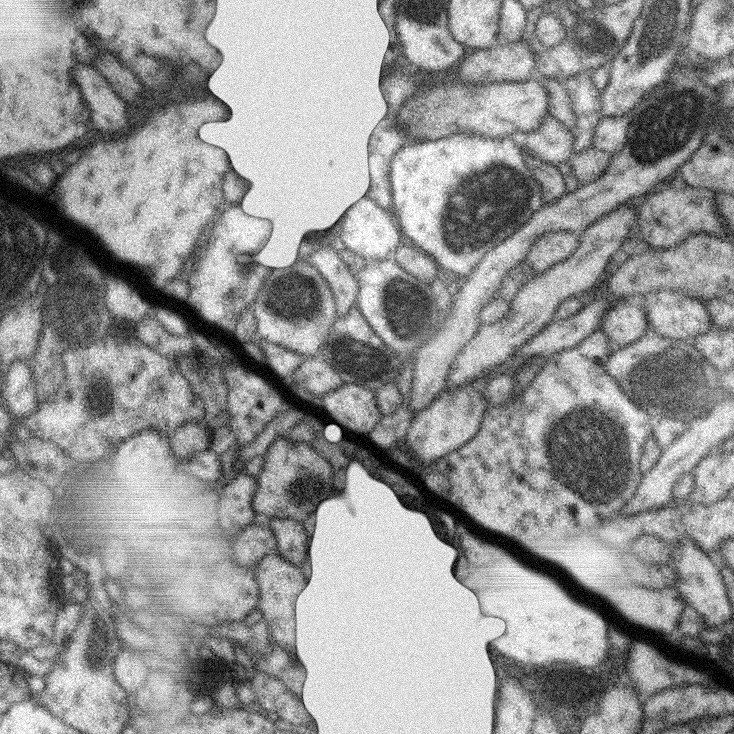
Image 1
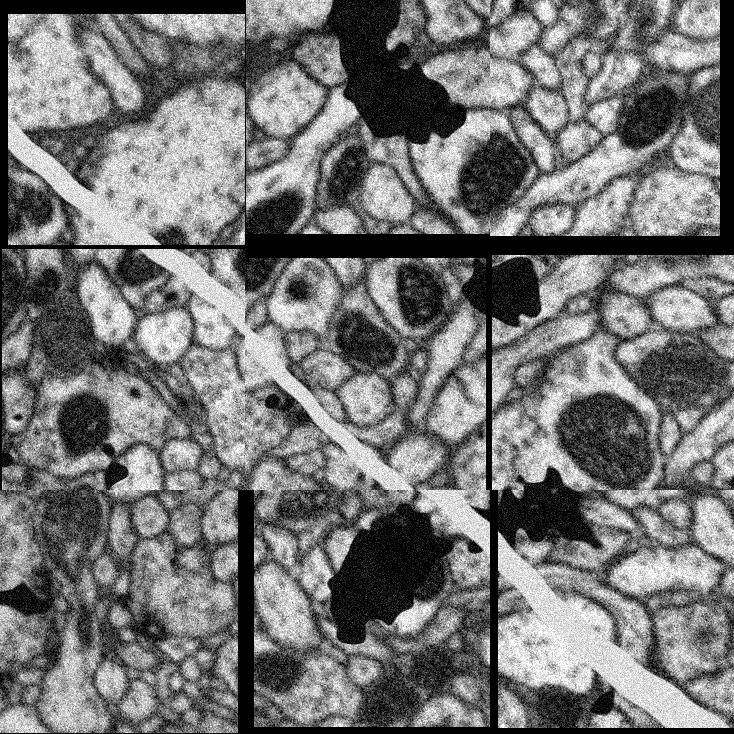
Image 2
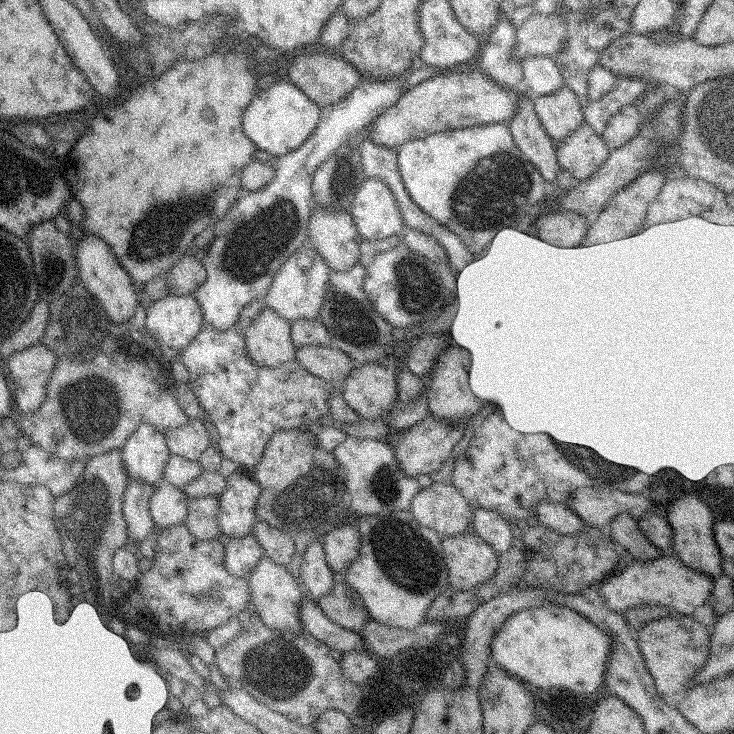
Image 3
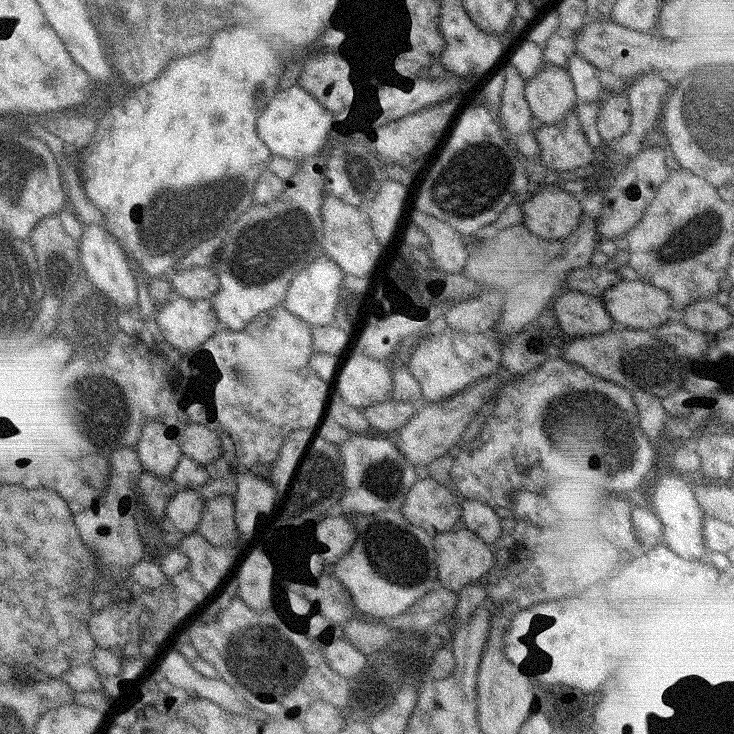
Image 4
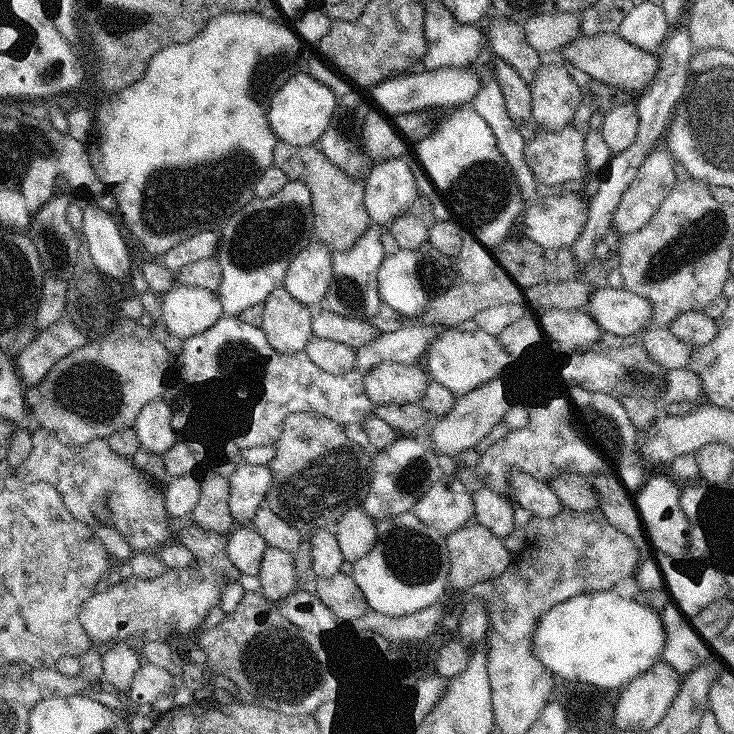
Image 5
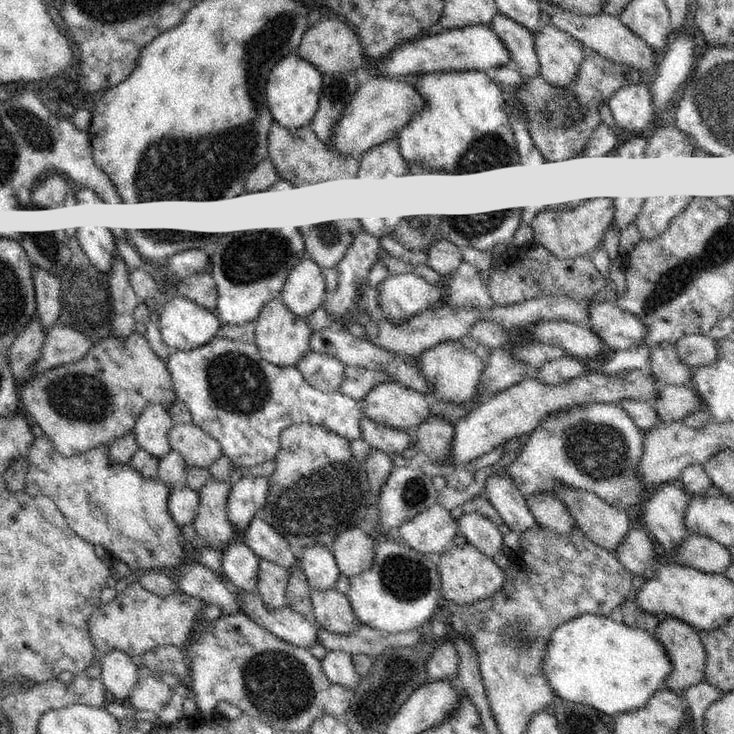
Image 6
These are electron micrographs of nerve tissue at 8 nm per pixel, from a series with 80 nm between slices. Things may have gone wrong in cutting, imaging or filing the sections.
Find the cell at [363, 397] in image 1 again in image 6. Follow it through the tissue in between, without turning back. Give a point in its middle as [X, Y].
[390, 404]

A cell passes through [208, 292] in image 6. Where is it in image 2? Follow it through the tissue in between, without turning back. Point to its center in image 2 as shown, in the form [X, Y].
[179, 291]

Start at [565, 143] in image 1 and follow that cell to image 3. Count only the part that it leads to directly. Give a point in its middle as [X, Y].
[562, 114]

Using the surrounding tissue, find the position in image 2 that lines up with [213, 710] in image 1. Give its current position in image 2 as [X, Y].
[194, 724]

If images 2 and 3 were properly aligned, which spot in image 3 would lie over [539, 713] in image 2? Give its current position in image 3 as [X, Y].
[539, 710]

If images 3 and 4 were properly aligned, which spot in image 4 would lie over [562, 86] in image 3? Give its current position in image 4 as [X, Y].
[547, 77]

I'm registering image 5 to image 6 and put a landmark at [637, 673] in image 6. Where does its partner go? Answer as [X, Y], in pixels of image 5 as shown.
[646, 644]

